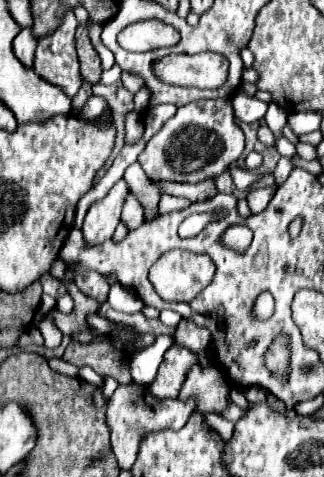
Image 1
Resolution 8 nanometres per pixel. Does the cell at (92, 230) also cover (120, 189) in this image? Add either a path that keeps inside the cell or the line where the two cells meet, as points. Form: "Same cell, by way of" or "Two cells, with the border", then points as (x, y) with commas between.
Same cell, by way of (110, 210)

